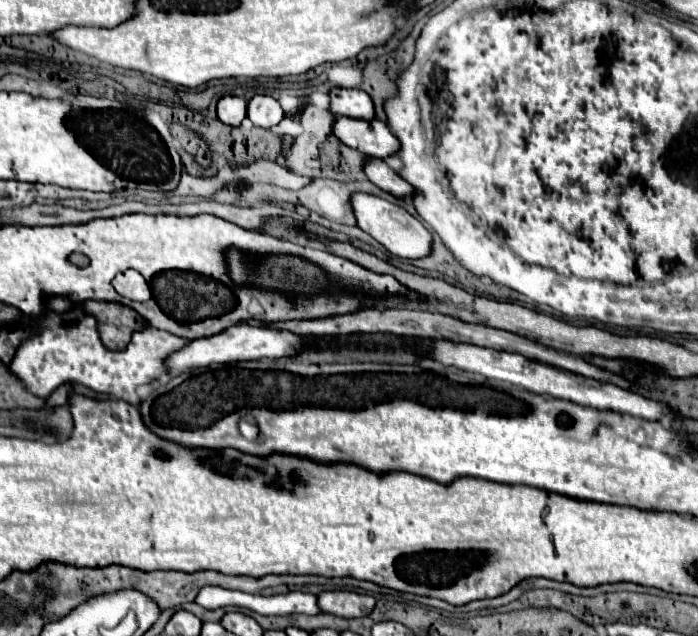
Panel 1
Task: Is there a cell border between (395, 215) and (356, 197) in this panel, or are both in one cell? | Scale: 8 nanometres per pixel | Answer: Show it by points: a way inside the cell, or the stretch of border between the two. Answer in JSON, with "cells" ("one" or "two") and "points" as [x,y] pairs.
{"cells":"one","points":[[394,209]]}

